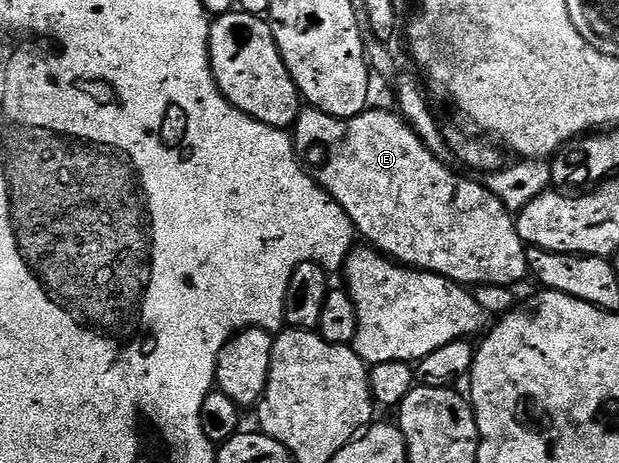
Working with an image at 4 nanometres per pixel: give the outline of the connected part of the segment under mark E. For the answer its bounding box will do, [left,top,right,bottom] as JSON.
[291,108,529,288]

